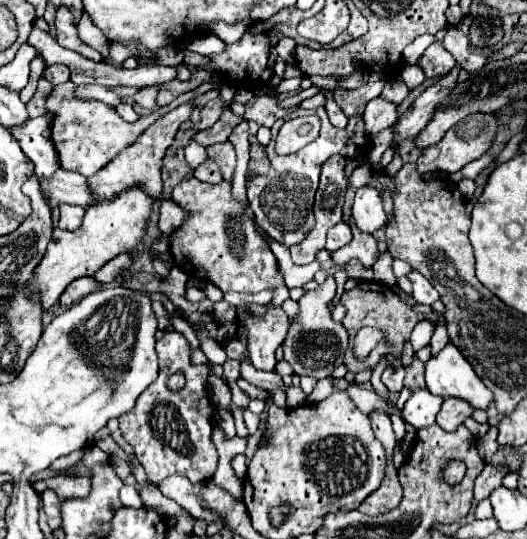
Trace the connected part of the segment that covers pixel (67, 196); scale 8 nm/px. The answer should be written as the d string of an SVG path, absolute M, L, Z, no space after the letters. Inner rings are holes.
M58 169L56 173L52 173L50 179L44 179L40 183L40 189L48 195L48 203L52 207L53 229L58 226L59 205L70 203L70 205L84 207L92 199L92 195L88 193L86 177L80 173L64 171L64 169Z

